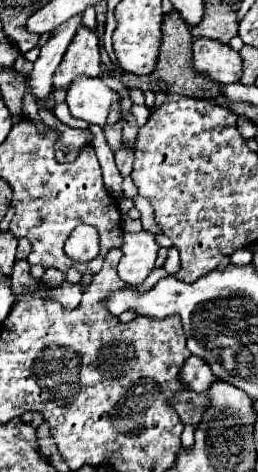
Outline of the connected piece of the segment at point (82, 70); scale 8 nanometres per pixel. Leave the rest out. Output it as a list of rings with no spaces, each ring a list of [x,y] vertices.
[[[85,25],[77,27],[77,33],[67,47],[63,61],[59,63],[55,71],[55,87],[67,89],[71,79],[75,75],[89,75],[99,77],[101,75],[101,61],[99,61],[99,39],[95,31],[87,29]]]

